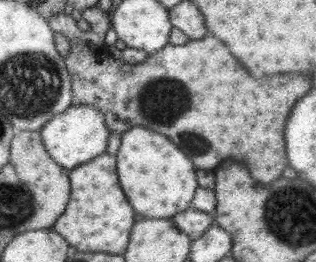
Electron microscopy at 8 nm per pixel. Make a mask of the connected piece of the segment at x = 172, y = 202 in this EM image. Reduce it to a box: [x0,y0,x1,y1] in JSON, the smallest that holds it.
[116,127,198,219]

